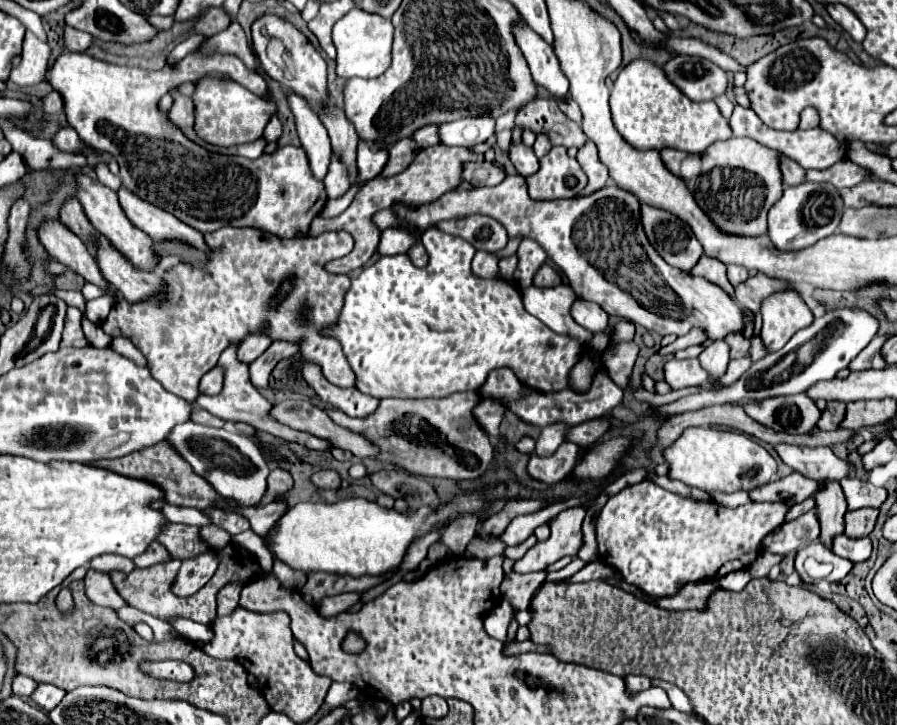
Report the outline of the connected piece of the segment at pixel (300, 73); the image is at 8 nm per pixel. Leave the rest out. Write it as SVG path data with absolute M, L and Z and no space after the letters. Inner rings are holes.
M262 15L260 19L254 21L252 25L252 43L254 49L264 53L264 63L262 69L278 83L282 83L286 89L298 93L300 97L304 97L314 111L320 111L322 103L328 99L328 89L326 89L326 61L322 59L322 55L314 49L314 45L306 39L306 35L302 35L292 23L288 23L282 17L276 15ZM270 39L278 39L284 45L284 53L282 53L282 67L276 65L268 55L268 43Z

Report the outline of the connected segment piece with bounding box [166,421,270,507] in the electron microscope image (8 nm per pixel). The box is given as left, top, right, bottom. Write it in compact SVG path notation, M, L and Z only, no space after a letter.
M188 421L176 425L172 429L172 435L168 435L166 439L174 447L174 451L186 463L190 463L192 471L204 477L220 497L236 501L238 507L256 507L262 501L266 493L266 477L270 469L258 445L248 437L228 429L216 429L216 427Z

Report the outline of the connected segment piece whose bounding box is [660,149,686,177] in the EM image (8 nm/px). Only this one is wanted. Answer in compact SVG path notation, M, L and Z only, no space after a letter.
M672 149L662 151L660 155L662 155L662 161L668 167L668 171L674 173L676 177L680 177L680 163L686 159L686 155L682 151L672 151Z

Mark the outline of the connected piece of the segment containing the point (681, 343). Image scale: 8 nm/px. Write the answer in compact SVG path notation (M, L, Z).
M690 331L688 335L684 337L678 337L674 343L670 343L665 347L661 347L658 351L662 356L665 356L666 353L676 353L684 347L690 347L690 345L702 345L706 339L704 339L704 333L702 331Z

